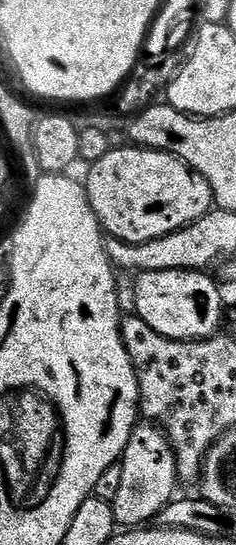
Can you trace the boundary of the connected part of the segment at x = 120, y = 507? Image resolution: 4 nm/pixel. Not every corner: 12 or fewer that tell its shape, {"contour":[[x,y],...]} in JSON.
{"contour":[[155,424],[128,437],[114,516],[122,529],[157,520],[180,487]]}

